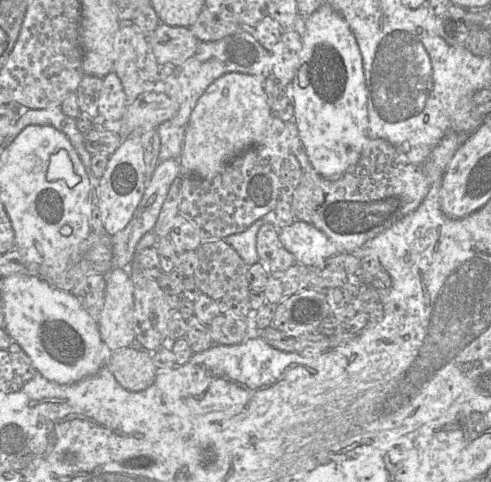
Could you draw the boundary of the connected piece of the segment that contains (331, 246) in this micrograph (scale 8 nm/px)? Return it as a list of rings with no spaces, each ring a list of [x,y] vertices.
[[[295,220],[292,225],[277,225],[280,244],[295,258],[296,263],[306,266],[322,266],[325,261],[340,253],[337,246],[313,225]]]

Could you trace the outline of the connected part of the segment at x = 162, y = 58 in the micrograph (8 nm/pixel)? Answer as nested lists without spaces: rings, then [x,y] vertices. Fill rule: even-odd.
[[[162,22],[147,38],[158,64],[172,63],[177,67],[195,55],[200,43],[190,28]]]

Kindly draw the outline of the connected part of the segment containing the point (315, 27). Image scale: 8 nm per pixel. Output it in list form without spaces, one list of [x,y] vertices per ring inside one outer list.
[[[323,5],[308,18],[298,16],[293,26],[302,36],[302,51],[294,69],[294,121],[315,171],[335,179],[359,160],[369,139],[367,87],[357,41],[344,18]]]

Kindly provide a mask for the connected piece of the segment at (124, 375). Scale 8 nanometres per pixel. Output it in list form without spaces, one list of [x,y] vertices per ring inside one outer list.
[[[132,346],[108,351],[108,368],[116,381],[132,392],[146,390],[157,377],[153,352]]]

